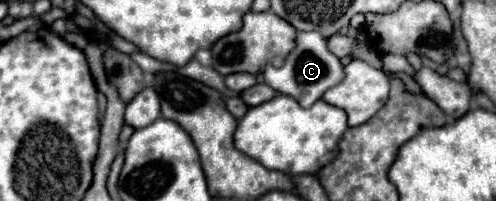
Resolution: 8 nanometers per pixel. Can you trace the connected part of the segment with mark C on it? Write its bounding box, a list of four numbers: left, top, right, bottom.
[263,32,345,108]

